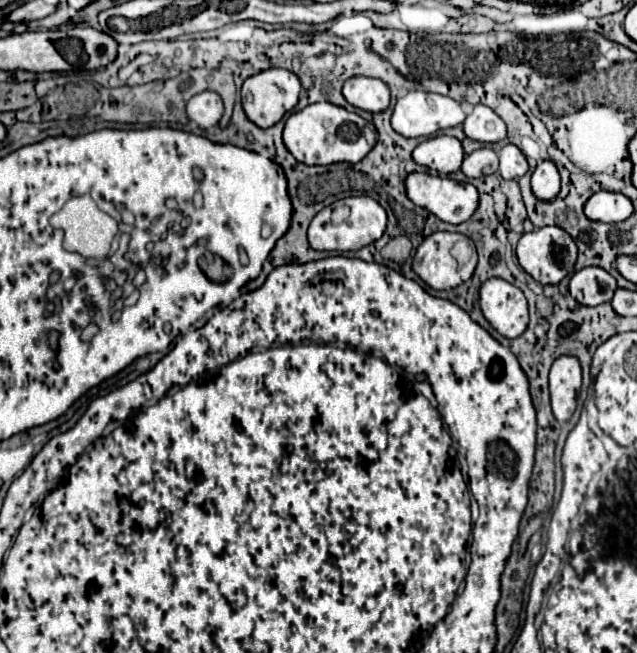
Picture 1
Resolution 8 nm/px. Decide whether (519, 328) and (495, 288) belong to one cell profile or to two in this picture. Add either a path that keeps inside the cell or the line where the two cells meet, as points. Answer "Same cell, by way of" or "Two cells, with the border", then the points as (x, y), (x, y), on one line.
Same cell, by way of (518, 324), (495, 311)

